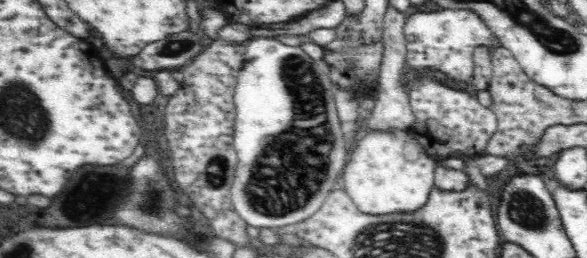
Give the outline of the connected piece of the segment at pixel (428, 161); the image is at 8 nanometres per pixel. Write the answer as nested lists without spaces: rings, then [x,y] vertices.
[[[408,130],[368,131],[349,156],[341,174],[345,182],[344,190],[365,214],[413,213],[425,205],[431,189],[436,185],[434,174],[437,159],[429,156]]]

